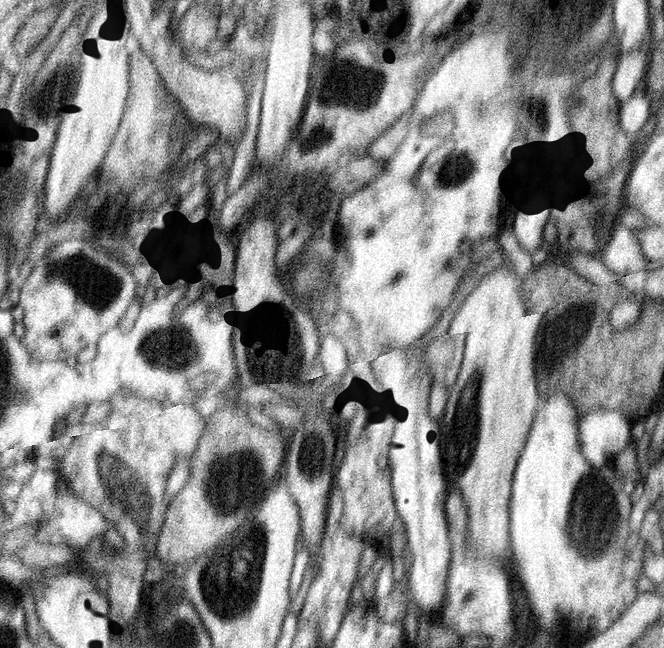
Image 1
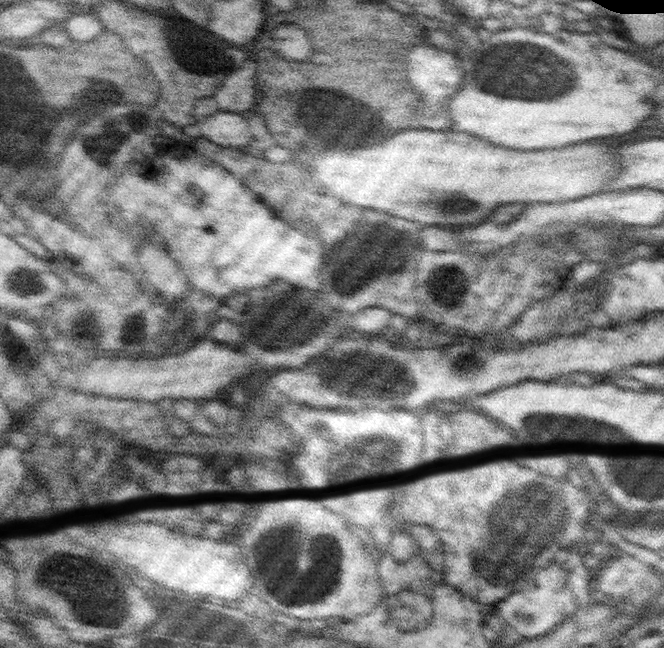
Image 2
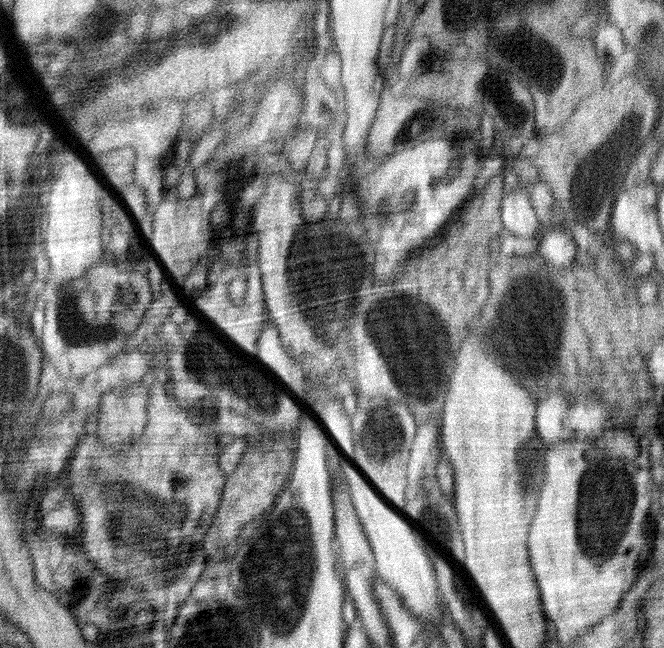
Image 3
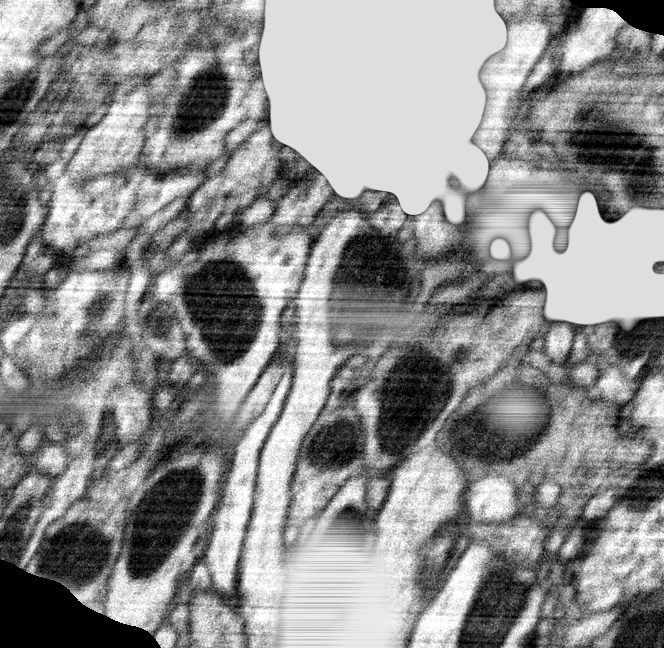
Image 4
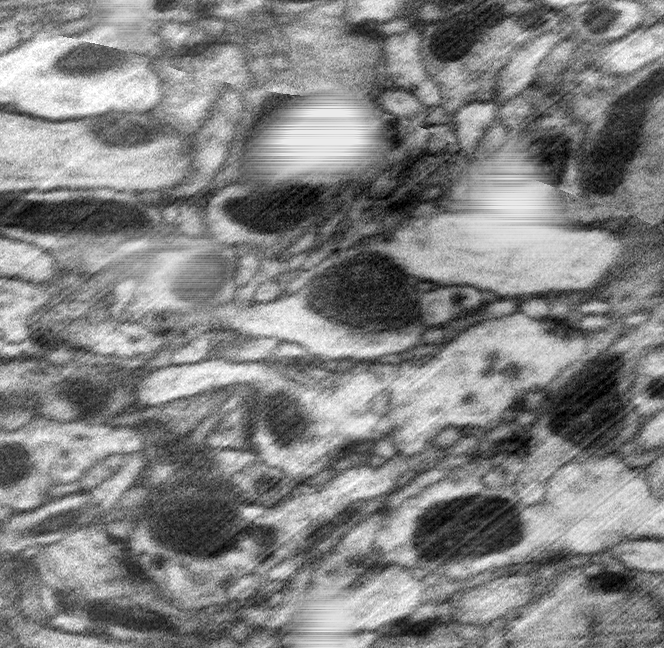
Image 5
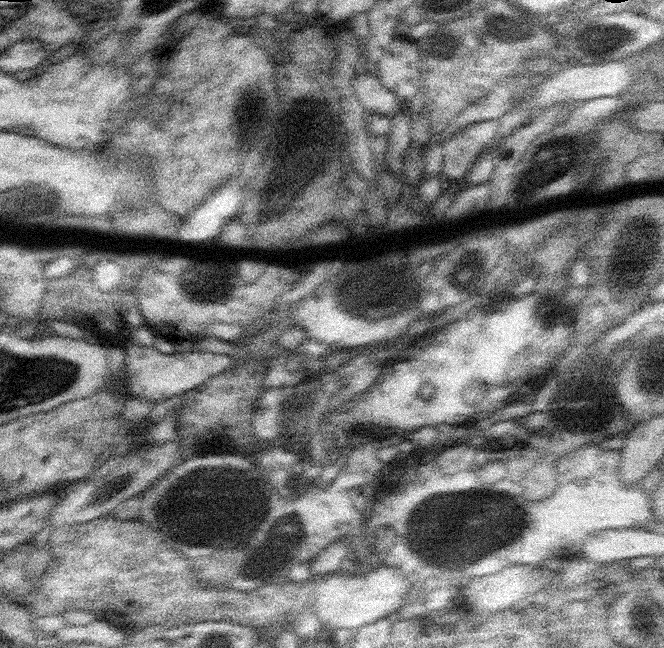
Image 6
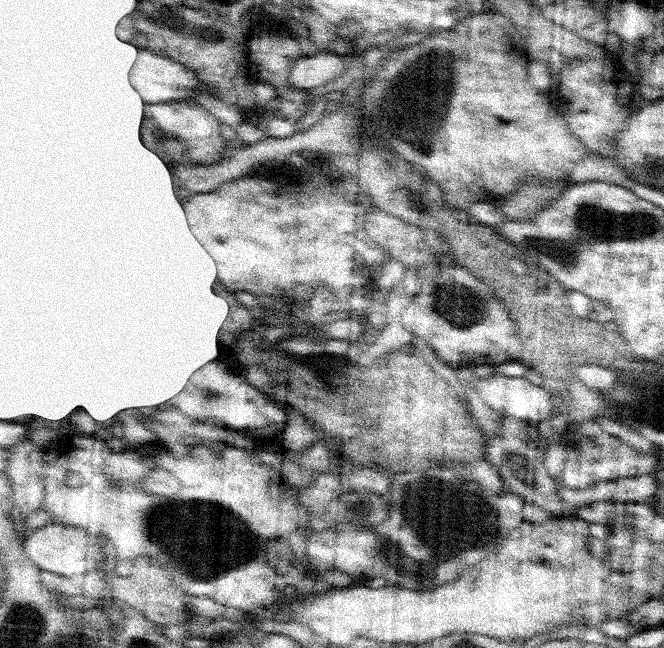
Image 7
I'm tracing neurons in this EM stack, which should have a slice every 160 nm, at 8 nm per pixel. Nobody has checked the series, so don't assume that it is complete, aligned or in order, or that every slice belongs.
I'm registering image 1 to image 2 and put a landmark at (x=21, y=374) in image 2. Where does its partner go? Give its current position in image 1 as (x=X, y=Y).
(x=302, y=1)

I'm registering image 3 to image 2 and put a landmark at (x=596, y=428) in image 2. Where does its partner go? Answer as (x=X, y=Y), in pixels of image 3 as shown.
(x=294, y=582)

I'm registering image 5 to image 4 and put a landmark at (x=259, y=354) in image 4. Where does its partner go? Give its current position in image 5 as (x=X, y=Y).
(x=262, y=374)

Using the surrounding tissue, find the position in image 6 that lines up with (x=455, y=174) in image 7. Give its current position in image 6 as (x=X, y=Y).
(x=213, y=199)

